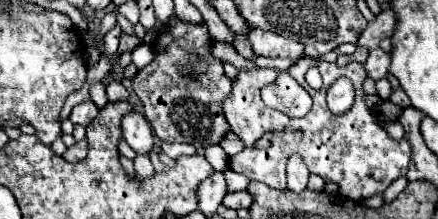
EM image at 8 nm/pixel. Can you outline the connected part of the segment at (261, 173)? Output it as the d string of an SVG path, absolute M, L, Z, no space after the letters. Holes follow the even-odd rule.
M304 56L296 64L296 80L306 82L304 74L312 66L320 68L324 86L316 92L308 84L304 84L304 88L312 94L314 106L304 118L298 118L298 120L286 116L282 112L270 110L260 98L260 88L274 82L276 76L278 76L278 70L254 68L252 72L240 72L238 74L238 78L232 82L230 96L224 100L224 116L230 124L230 130L234 134L238 134L242 138L242 142L246 144L246 150L242 154L230 158L230 168L234 172L248 176L250 180L256 178L258 182L264 182L270 188L284 190L284 186L286 186L286 160L292 154L298 154L298 156L302 156L302 160L306 162L306 166L312 174L322 176L326 182L336 182L340 186L342 196L350 198L350 200L358 202L362 198L372 198L376 194L382 194L396 178L406 176L406 168L410 164L408 142L404 138L402 140L388 138L386 130L378 124L376 116L366 106L362 88L362 82L366 80L366 70L364 70L362 64L350 62L348 66L340 68L336 64L318 62L316 58ZM342 76L350 78L354 82L356 98L354 98L354 104L348 112L336 116L326 106L326 90L330 88L330 84L334 80L338 80ZM248 118L250 118L250 124L248 124ZM266 132L272 134L270 150L256 150L254 144Z

